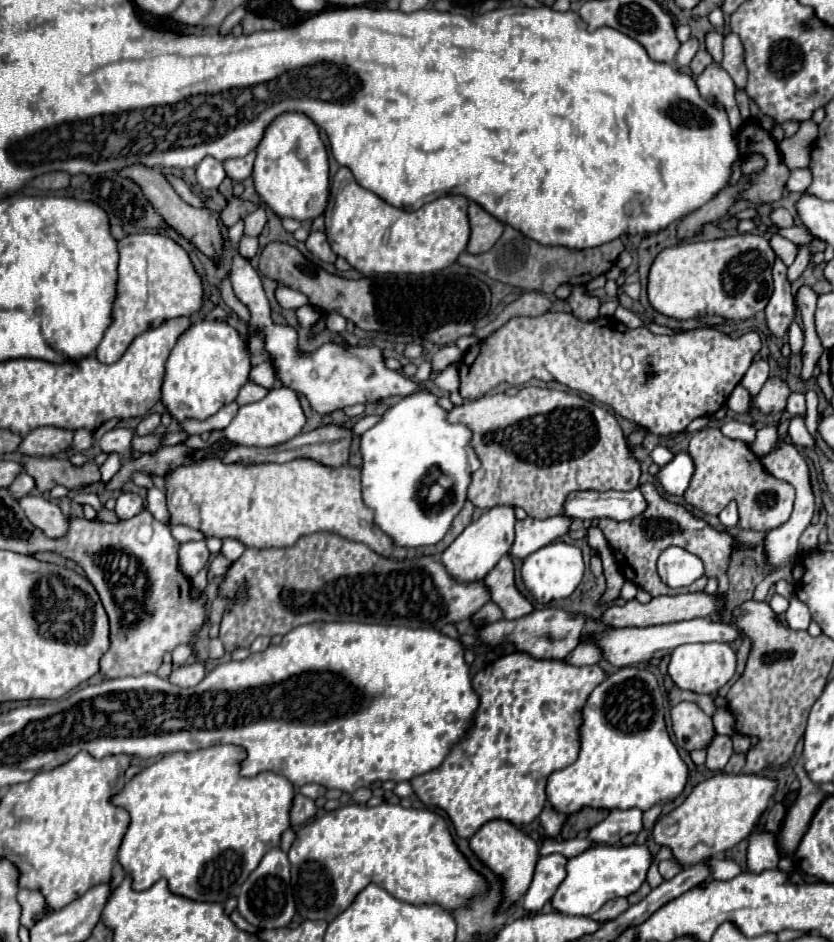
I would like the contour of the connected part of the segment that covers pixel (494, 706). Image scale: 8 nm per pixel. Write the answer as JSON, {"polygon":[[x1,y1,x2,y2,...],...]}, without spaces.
{"polygon":[[515,651,515,653,509,653,509,655,503,655,491,663,487,663,475,677,473,677,473,689,475,693,479,695,479,707,475,711,475,717,473,717,473,727,451,747,449,755,445,757,445,761,435,767,433,771,427,771,423,775,417,775,411,779,411,785,413,785,413,791,415,795,419,797,419,801,423,801,425,805,433,805,433,807,439,807,443,809,449,819,453,821,453,827,455,827,455,833,457,837,463,837,463,839,471,839,477,829,481,825,485,825,487,821,493,821,493,819,503,819,503,821,509,821,513,825,527,825,531,823,535,817,539,817,543,805,545,805,545,783,547,783,547,777,557,771,557,769,563,769,567,765,571,765,575,759,577,759,577,753,579,753,579,735,577,735,577,729,581,725,581,707,583,703,587,701,589,693,605,679,607,675,601,671,599,665,589,665,589,667,575,667,575,665,569,665,567,661,543,661,543,659,535,659,531,657,529,653,521,653,521,651]]}

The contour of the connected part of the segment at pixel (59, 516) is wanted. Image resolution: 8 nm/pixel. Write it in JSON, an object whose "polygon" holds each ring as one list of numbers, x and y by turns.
{"polygon":[[25,495,19,499,19,505,27,519,37,529,43,529,47,537,63,537,63,533,67,533,67,515,53,501,47,501,41,495]]}

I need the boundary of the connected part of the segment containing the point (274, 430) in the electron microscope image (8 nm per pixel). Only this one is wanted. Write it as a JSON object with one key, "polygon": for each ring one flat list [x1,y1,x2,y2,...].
{"polygon":[[275,387,261,401,243,405,229,427,225,427,223,431,213,431,211,443,215,443,217,439,227,439,231,443,239,443,247,447,273,447,299,435,303,425,305,425,305,413,301,409,297,393,289,387]]}

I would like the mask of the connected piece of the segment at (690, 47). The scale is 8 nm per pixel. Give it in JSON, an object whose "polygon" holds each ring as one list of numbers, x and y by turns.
{"polygon":[[691,37,687,43,683,43,681,49,677,51,677,57,675,57,675,65,677,65,677,69,687,67,687,65,691,63,691,59,695,57,697,49,699,49,699,41,693,39,693,37]]}

